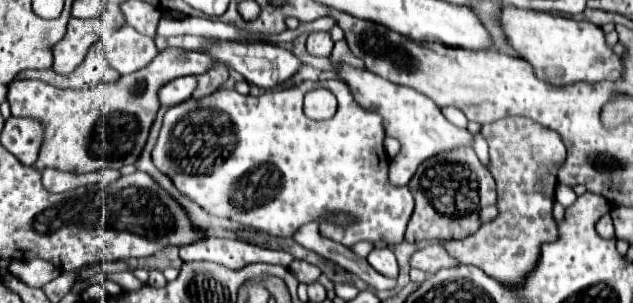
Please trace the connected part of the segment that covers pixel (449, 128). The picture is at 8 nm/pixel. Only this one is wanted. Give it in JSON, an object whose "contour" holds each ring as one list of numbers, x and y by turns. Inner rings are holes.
{"contour":[[332,63,332,67,334,67,334,73,348,85,356,103,366,111,378,113,382,117,386,135,398,139,402,145,400,153,389,162,388,183,390,185,404,187,412,179,416,167,424,159,428,159,440,151,450,151,452,147,458,147,458,145,472,145,472,133,452,125,442,115,440,107,436,107,436,103,432,103,426,95,420,95,414,89,408,89,408,87,396,85,388,79,382,79,380,75,374,75,366,69,350,67,348,63]]}

